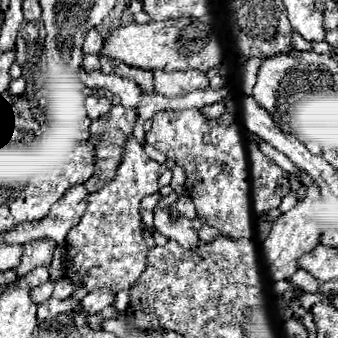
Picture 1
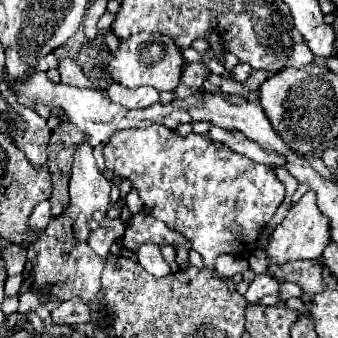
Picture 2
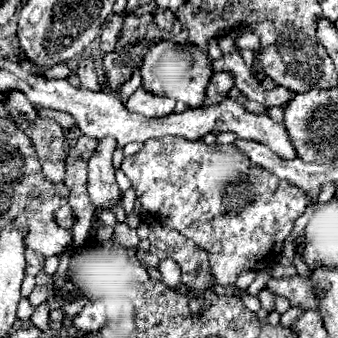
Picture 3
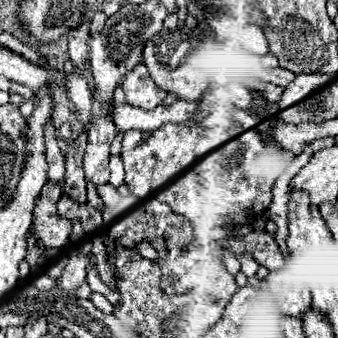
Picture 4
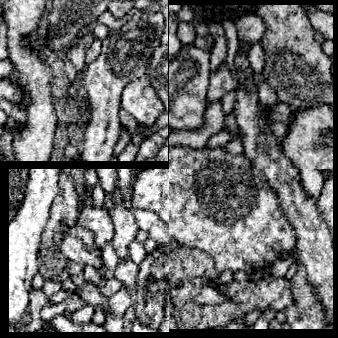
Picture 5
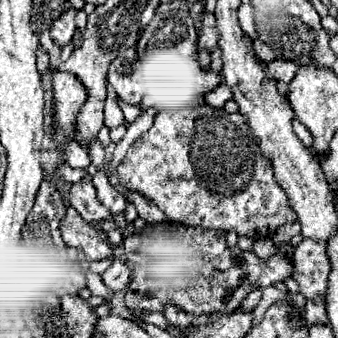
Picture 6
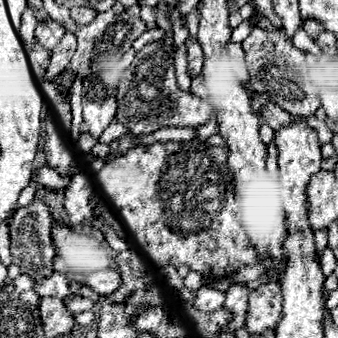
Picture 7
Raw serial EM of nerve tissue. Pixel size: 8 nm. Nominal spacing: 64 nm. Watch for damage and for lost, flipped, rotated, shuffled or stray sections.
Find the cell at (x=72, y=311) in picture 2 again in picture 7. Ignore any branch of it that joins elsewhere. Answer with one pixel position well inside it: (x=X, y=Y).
(x=106, y=282)

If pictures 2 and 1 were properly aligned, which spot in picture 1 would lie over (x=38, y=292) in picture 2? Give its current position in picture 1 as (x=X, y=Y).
(x=72, y=277)

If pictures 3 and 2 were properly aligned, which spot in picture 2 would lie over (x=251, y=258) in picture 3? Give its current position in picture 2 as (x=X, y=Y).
(x=236, y=245)

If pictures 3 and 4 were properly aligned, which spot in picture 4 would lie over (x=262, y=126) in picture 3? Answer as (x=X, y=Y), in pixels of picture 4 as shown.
(x=255, y=99)

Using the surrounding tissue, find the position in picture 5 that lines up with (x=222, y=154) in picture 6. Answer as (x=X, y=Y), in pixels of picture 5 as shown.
(x=224, y=183)

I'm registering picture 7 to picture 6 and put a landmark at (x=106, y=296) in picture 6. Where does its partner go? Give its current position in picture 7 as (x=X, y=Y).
(x=84, y=304)

